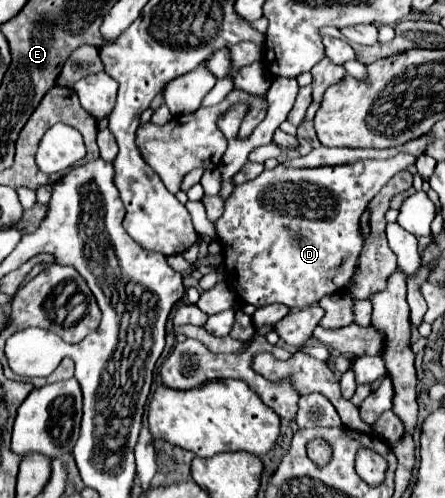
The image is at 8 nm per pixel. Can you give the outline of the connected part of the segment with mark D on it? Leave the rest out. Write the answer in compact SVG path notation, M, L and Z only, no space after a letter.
M399 154L391 160L361 160L359 164L345 164L343 168L305 168L293 170L279 164L273 170L265 170L255 180L237 186L225 200L225 212L215 222L217 238L225 254L225 272L229 284L235 288L237 298L255 308L267 304L285 304L293 308L307 308L319 302L323 296L345 290L355 276L357 260L361 256L365 236L361 234L361 214L369 200L393 178L397 172L415 164L415 156Z

